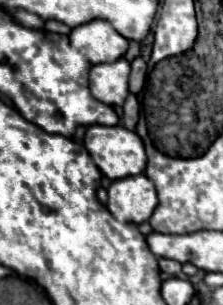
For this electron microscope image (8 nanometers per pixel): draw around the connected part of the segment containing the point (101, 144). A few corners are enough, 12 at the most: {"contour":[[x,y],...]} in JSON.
{"contour":[[121,124],[89,126],[83,142],[111,180],[145,172],[143,140]]}

